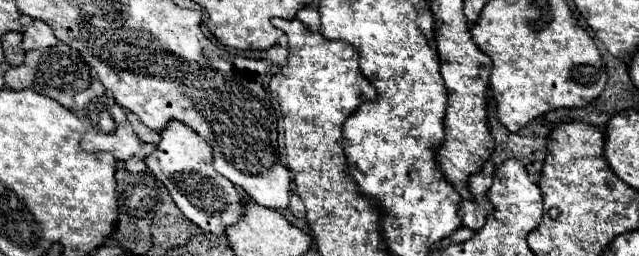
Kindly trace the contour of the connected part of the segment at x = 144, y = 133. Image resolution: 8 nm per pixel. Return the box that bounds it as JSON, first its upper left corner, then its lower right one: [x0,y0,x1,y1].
[128,114,160,144]

